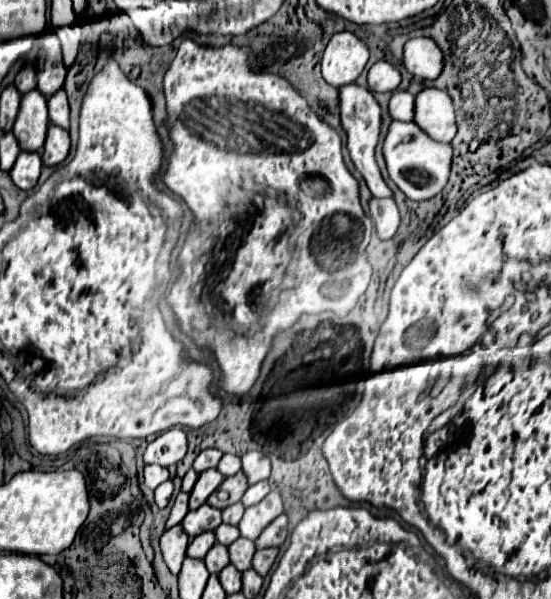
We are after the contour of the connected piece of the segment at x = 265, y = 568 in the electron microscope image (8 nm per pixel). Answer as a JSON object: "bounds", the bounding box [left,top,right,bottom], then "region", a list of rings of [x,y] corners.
{"bounds":[252,549,278,575],"region":[[[262,549],[262,551],[256,551],[254,559],[252,559],[252,569],[258,573],[258,575],[266,575],[274,563],[278,555],[278,549]]]}

